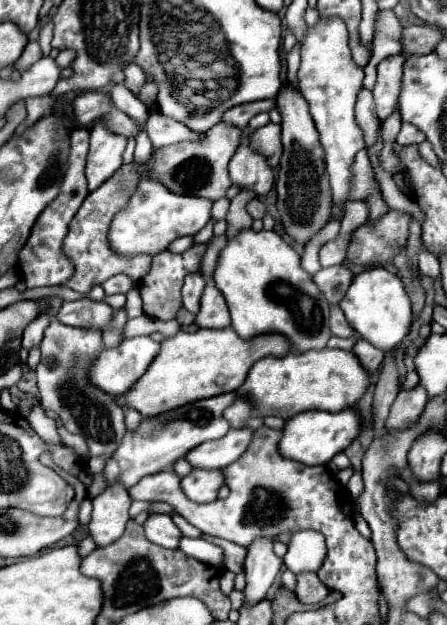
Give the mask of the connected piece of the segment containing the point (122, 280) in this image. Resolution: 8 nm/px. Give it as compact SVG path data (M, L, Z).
M117 274L117 276L109 278L109 280L105 280L103 290L105 290L107 296L109 296L109 294L127 294L133 286L135 286L135 282L133 282L129 276Z

